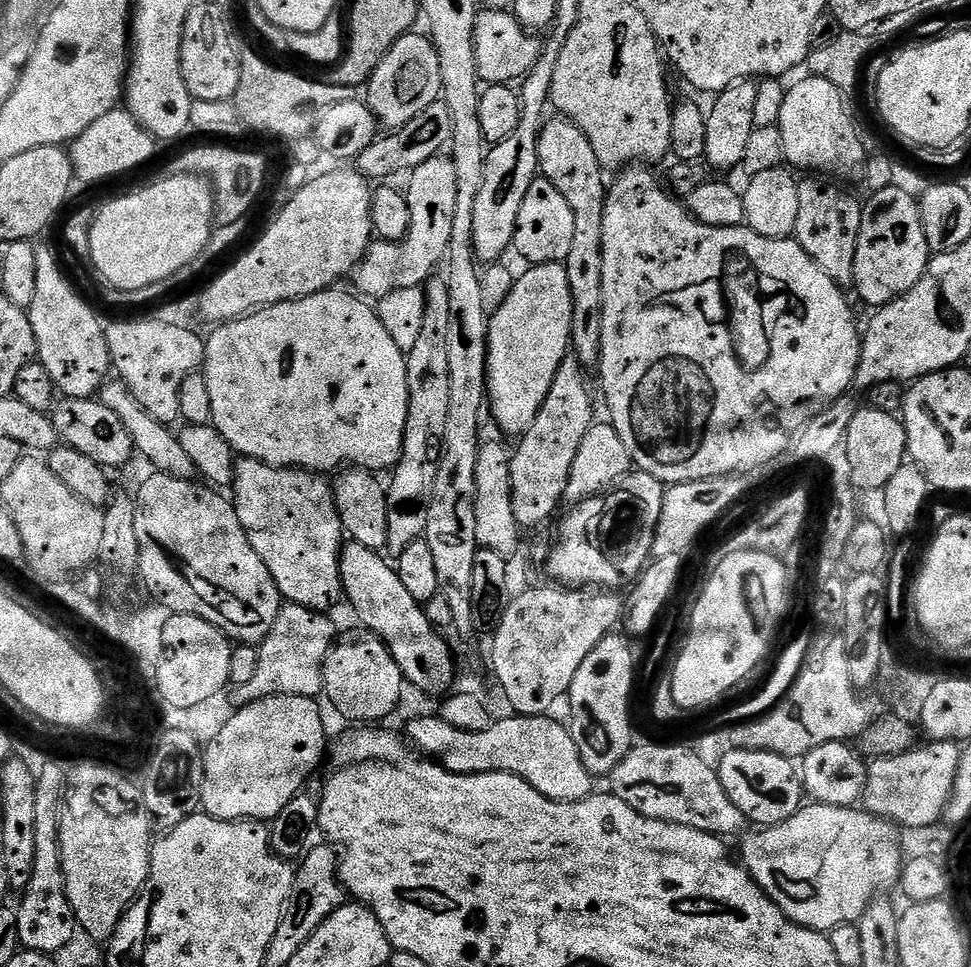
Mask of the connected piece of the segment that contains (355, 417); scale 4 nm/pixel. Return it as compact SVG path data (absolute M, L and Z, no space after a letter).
M329 290L326 292L319 292L313 296L303 296L301 300L287 300L281 304L270 304L267 308L261 308L255 312L249 312L247 316L241 316L238 320L230 320L221 323L212 332L212 337L207 337L204 346L204 362L202 371L206 378L206 386L210 390L210 410L212 411L212 419L210 421L213 428L218 430L218 434L222 434L222 438L226 438L226 442L232 447L233 453L239 454L241 457L249 460L260 460L264 464L273 464L276 468L302 468L309 472L317 474L335 473L337 470L343 469L345 466L354 468L362 468L373 474L387 473L389 470L395 468L397 462L400 460L400 451L404 449L404 431L408 425L408 393L410 391L410 381L408 378L408 361L406 359L405 349L396 345L394 338L386 330L386 326L382 324L379 318L377 309L373 307L367 299L361 298L359 295L348 292L336 292L340 290Z

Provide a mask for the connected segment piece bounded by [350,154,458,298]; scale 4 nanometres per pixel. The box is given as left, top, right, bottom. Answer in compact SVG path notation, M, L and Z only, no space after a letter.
M451 155L432 156L422 162L422 166L412 169L407 180L410 230L402 240L377 239L366 250L350 277L361 297L381 298L394 291L419 289L441 267L446 246L450 246L450 230L454 230L454 202L458 198L458 174Z

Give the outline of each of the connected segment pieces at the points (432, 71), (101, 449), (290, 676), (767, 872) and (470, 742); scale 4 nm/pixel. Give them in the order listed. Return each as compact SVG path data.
M409 34L398 38L394 46L378 62L366 85L366 103L385 129L395 130L406 126L410 118L418 118L426 106L437 103L442 96L442 66L438 62L436 48L427 35Z
M60 398L53 403L50 415L57 437L67 447L86 454L86 458L94 458L94 462L98 462L106 470L120 468L134 456L132 439L126 426L122 426L118 414L100 403L99 399Z
M285 603L270 634L258 645L260 661L256 667L256 676L232 690L236 692L227 693L231 707L245 708L267 696L319 697L324 690L324 659L338 636L330 617L323 612L304 608L301 604Z
M812 802L786 818L786 822L761 827L753 836L745 835L739 859L752 875L752 881L793 922L828 934L843 924L856 924L879 897L876 896L879 892L899 885L906 860L900 857L900 840L895 831L897 829L889 821L859 807L839 808L833 804Z
M508 714L505 720L489 723L482 730L467 732L454 726L452 721L443 720L440 715L420 716L408 724L406 736L425 757L431 758L446 770L458 774L486 774L505 772L522 778L538 794L563 804L585 800L593 795L594 777L586 770L574 746L574 738L551 715L521 716Z

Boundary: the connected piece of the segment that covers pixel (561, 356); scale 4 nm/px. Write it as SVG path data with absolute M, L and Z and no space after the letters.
M563 263L538 264L527 270L515 277L510 294L488 321L486 404L490 412L492 408L495 427L513 438L523 436L534 418L538 418L538 410L542 410L542 402L550 394L554 374L558 374L558 366L569 355L572 342L572 295L567 267Z

